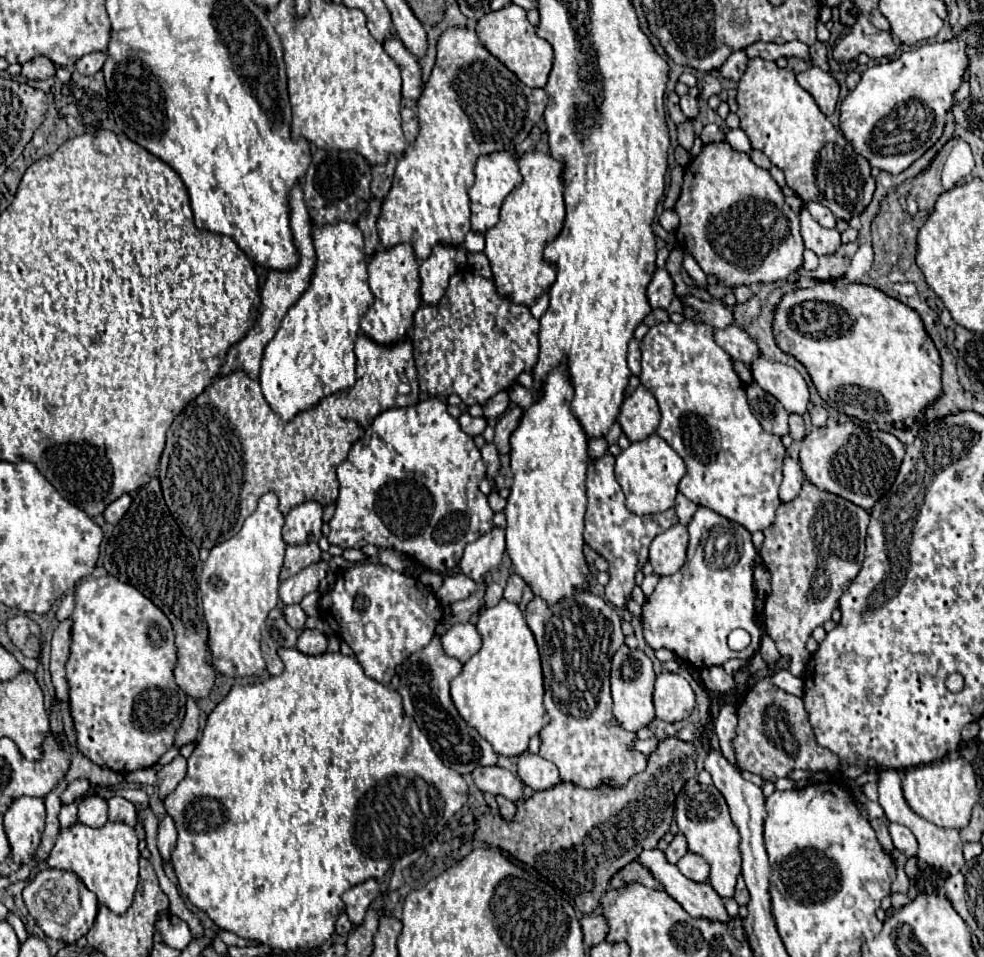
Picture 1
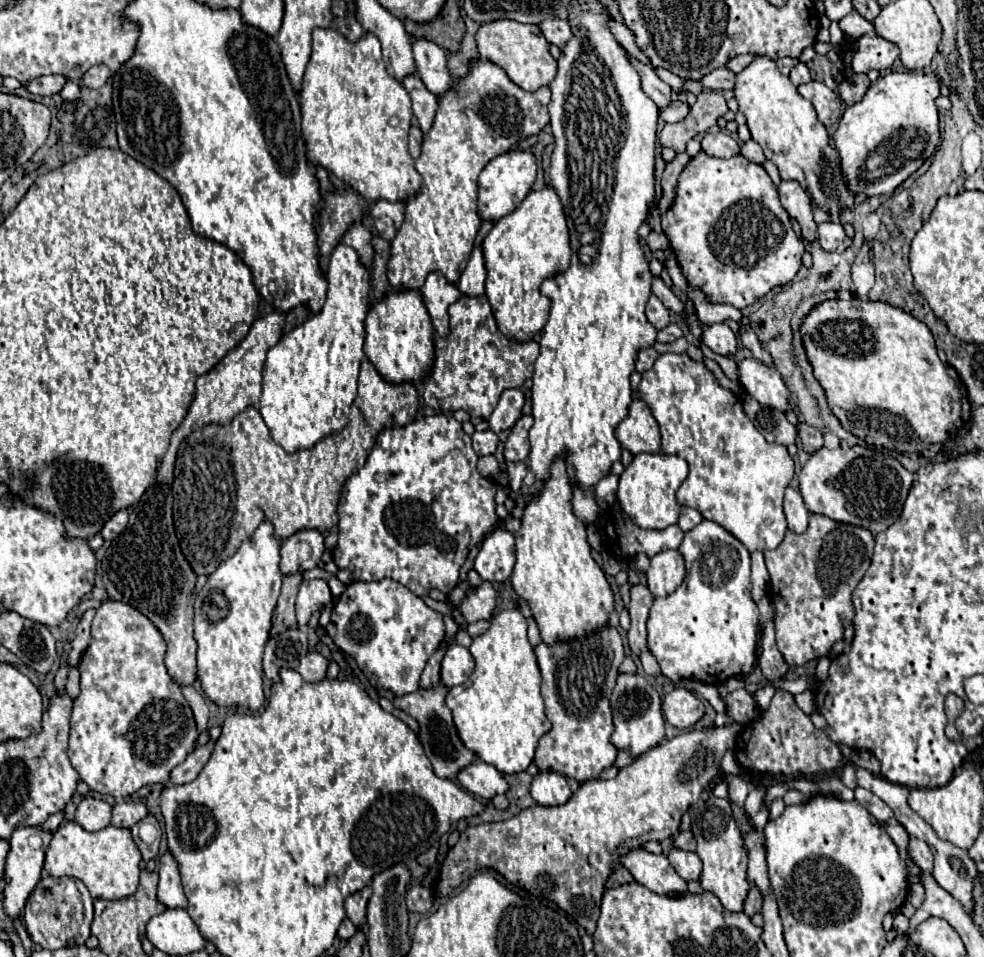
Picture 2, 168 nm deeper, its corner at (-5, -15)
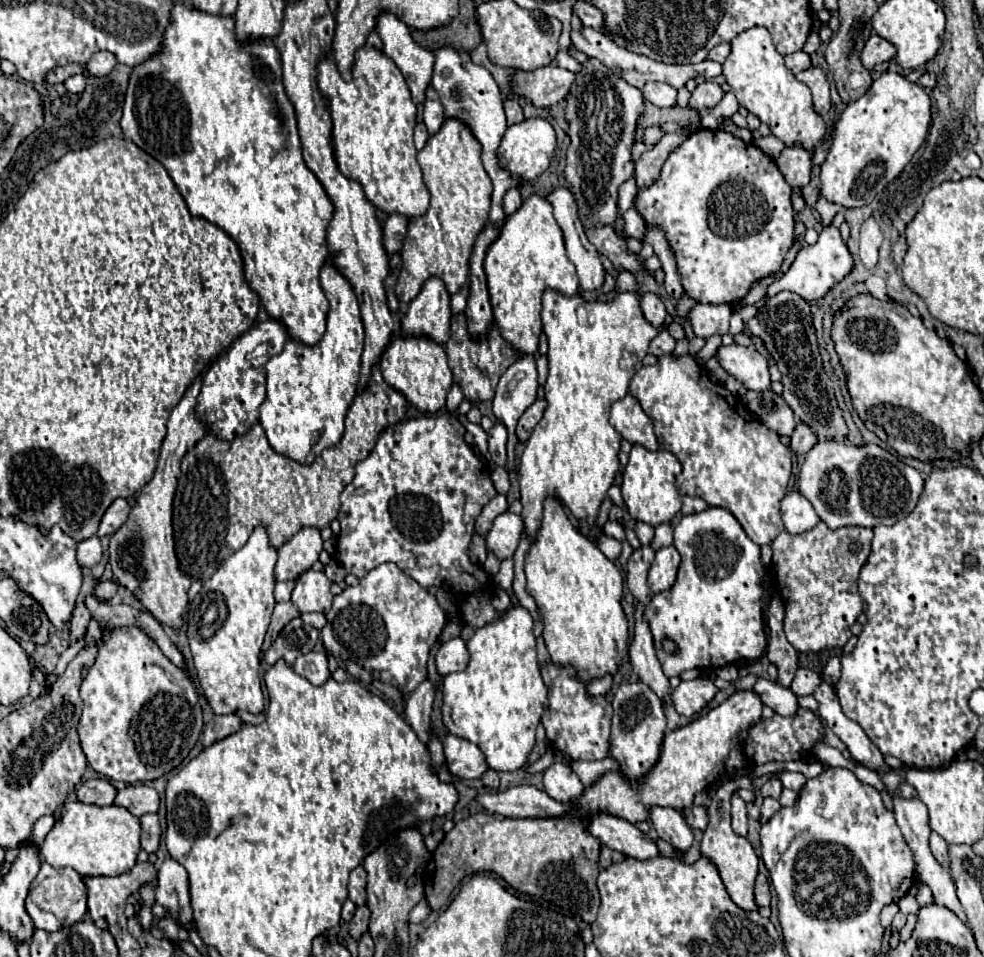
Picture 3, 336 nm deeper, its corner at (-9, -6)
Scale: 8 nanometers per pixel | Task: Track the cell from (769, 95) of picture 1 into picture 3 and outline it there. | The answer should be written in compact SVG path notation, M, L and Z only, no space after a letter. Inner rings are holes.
M752 27L732 39L732 53L724 61L722 75L726 77L738 103L764 121L772 135L776 135L784 145L802 145L806 151L814 151L816 145L826 135L826 123L814 111L812 93L804 83L800 83L794 73L786 67L784 57L776 51L772 35L764 27Z

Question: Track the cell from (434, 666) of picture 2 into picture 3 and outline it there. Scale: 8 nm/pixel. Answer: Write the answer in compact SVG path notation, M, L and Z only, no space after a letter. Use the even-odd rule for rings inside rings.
M424 679L406 699L406 711L404 711L406 721L424 743L428 743L430 735L430 713L434 697L436 697L436 685L430 679Z

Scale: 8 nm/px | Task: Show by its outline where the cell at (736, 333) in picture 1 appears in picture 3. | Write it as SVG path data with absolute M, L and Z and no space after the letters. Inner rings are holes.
M698 303L688 315L694 335L704 339L712 335L726 335L730 331L730 317L732 317L730 305L702 305L702 303Z

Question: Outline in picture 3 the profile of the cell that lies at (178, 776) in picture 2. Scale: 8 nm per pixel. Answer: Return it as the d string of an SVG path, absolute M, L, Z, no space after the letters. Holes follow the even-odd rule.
M214 715L202 733L202 747L210 747L212 743L236 733L242 721L236 715Z

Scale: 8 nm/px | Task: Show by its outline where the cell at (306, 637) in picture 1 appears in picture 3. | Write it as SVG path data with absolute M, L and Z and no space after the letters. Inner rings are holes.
M310 651L306 655L300 655L294 663L294 671L308 679L312 685L320 685L330 677L328 671L328 659L326 653L318 653L318 651Z

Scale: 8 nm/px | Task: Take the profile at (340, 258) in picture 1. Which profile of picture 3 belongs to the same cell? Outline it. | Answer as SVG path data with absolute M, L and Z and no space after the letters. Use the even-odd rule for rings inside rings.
M330 255L320 273L322 289L330 301L328 327L326 327L324 337L316 345L304 345L296 339L288 339L284 345L284 351L270 357L270 361L266 363L268 391L266 391L266 401L260 405L260 423L266 431L270 445L278 453L290 459L296 459L298 463L312 463L314 457L320 455L320 451L334 447L340 441L344 433L344 419L346 419L352 399L356 397L356 385L360 379L360 355L362 355L362 345L364 345L364 325L360 319L360 303L350 281L336 269L334 259L336 255Z

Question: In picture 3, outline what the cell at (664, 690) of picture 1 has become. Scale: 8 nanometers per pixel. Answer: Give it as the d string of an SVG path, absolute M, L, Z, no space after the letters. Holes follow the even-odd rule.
M698 677L692 681L682 681L674 691L672 691L672 703L676 711L684 717L692 717L698 713L702 707L710 703L710 699L716 695L716 687L708 677Z

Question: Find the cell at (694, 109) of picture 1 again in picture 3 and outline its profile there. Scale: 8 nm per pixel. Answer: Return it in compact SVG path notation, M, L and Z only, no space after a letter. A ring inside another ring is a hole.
M646 83L644 85L644 97L646 101L654 103L656 107L674 107L676 105L676 89L668 83Z

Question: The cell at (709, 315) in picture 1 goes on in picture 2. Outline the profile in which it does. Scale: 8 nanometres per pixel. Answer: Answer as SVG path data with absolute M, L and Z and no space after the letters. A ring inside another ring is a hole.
M652 276L652 294L654 294L656 298L660 298L662 304L664 304L668 310L674 310L676 314L684 316L684 302L674 296L674 292L662 282L660 276Z

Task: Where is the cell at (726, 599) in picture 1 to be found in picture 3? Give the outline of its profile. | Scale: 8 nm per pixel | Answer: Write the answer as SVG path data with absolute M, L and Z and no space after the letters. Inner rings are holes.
M722 507L684 515L674 527L674 545L682 555L678 579L672 589L656 593L644 613L664 675L676 677L686 669L720 669L738 661L756 661L766 649L760 547L748 539L738 519ZM664 639L674 641L678 651L666 653L662 649Z

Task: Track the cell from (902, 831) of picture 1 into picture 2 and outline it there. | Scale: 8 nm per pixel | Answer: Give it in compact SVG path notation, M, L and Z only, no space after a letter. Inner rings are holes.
M912 838L912 840L910 840L910 852L912 852L914 862L916 862L920 868L924 868L924 870L932 870L932 864L934 864L932 850L928 848L928 844L924 844L924 840L916 840L916 838Z

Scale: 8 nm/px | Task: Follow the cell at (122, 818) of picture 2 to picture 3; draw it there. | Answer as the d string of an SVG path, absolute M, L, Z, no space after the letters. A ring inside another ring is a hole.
M128 785L126 789L118 791L114 805L128 809L136 817L142 817L144 813L156 813L160 799L156 789L148 785Z

